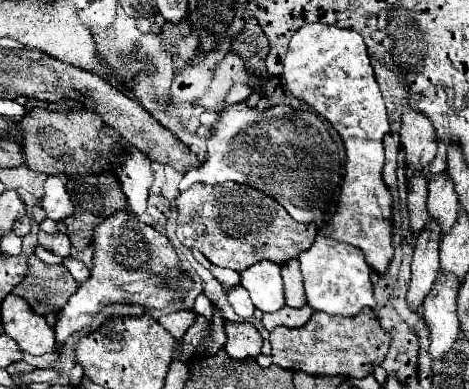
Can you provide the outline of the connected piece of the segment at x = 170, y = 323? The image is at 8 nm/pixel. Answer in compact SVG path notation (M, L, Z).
M183 309L183 311L175 311L175 313L159 317L159 325L165 327L175 339L181 339L183 333L185 333L185 329L189 325L193 325L193 321L195 321L193 309Z

